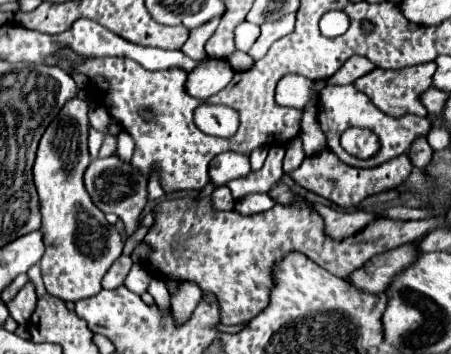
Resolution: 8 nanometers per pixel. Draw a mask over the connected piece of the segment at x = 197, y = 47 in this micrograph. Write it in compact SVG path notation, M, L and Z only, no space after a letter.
M220 16L212 18L210 22L206 22L206 24L198 26L198 28L192 28L190 38L188 38L186 44L182 46L182 52L193 60L203 60L206 58L207 54L204 52L204 44L206 44L206 38L214 34L218 22L220 22Z

